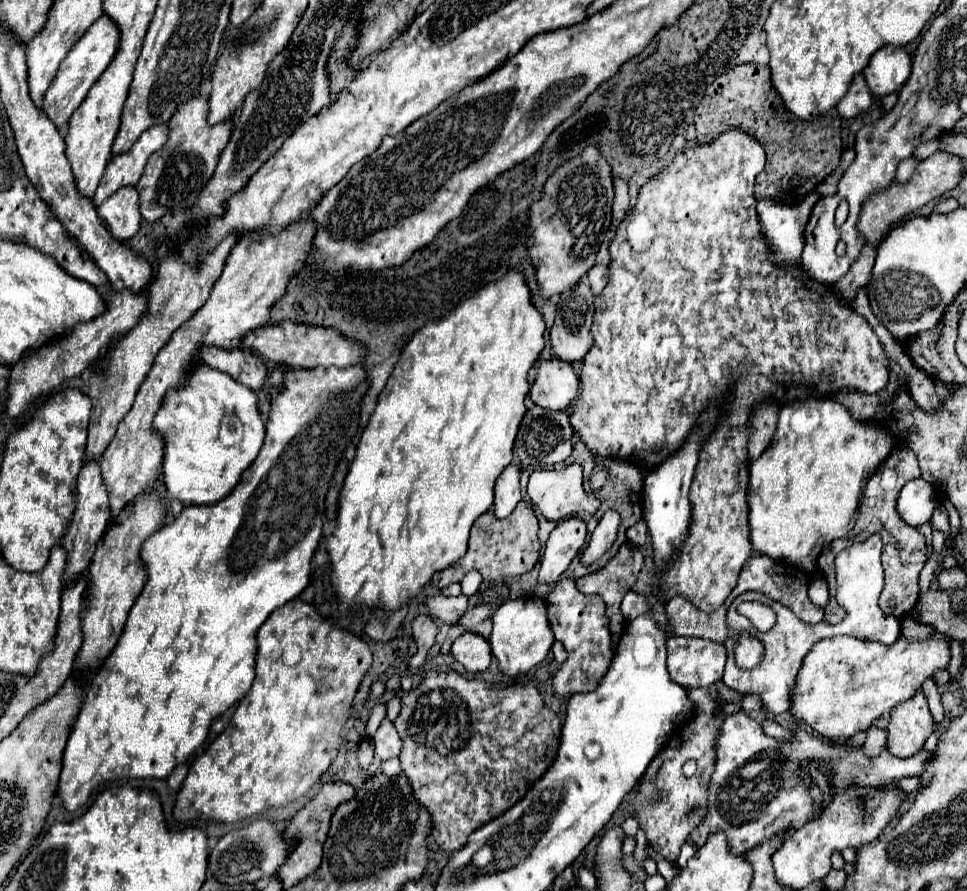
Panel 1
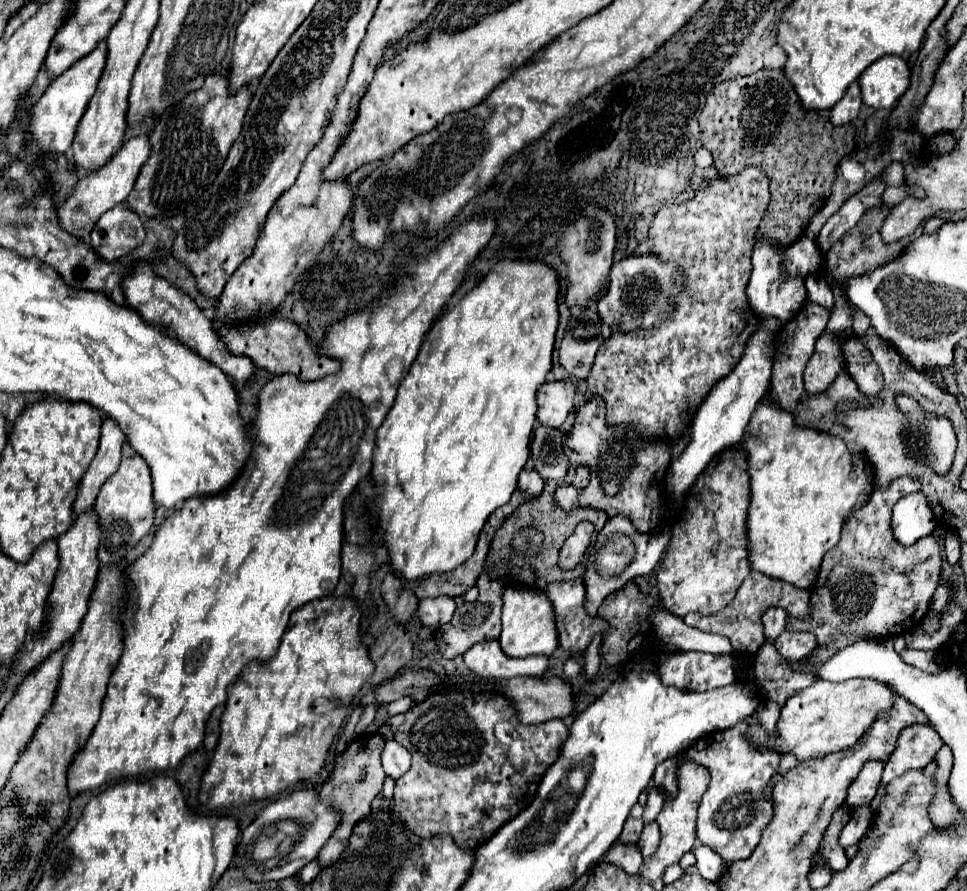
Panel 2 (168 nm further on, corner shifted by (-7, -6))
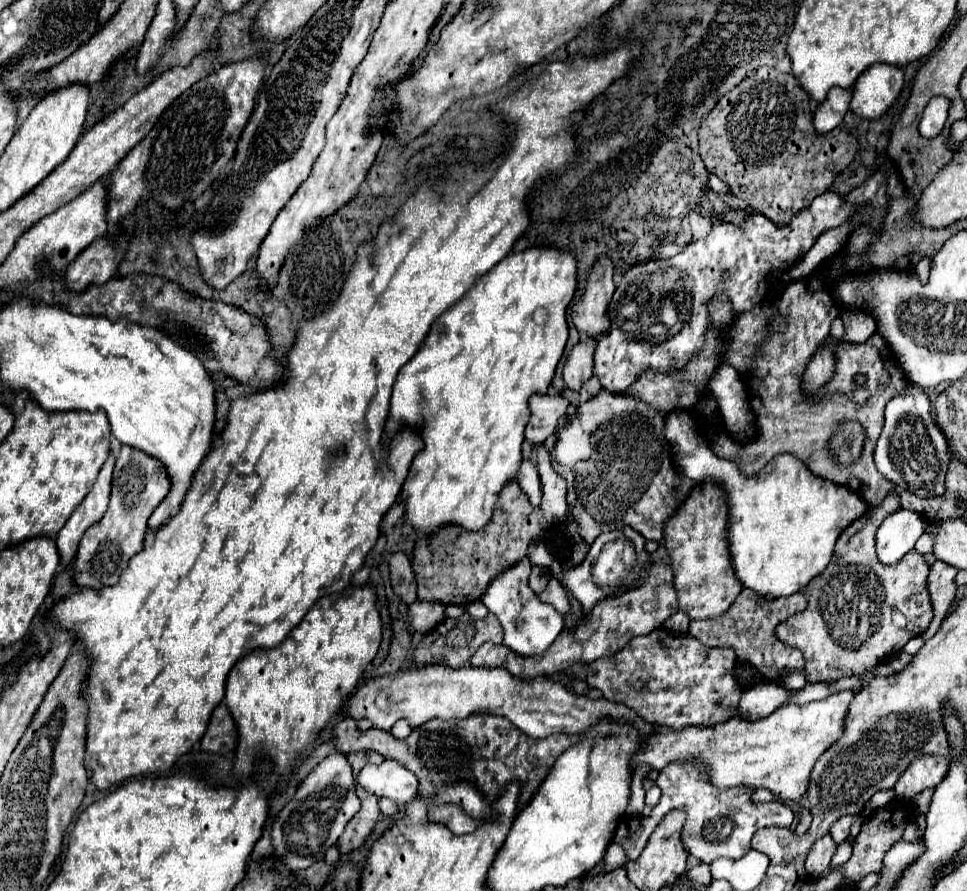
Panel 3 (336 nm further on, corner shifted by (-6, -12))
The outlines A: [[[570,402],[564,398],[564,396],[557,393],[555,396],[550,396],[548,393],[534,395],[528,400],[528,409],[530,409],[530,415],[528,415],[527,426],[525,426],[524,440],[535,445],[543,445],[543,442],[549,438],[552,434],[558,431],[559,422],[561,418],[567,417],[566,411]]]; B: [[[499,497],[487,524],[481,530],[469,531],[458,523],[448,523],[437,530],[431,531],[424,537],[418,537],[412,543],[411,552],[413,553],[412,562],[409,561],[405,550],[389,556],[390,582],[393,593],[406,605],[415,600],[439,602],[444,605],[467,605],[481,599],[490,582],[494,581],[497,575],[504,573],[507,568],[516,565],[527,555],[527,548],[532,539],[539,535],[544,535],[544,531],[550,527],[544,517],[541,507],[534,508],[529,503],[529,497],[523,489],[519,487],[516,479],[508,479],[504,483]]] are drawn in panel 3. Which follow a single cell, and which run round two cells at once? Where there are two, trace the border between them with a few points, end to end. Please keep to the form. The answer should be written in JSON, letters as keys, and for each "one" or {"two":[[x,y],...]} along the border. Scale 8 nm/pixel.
{"A":"one","B":{"two":[[412,562],[411,567],[415,574],[417,584],[416,596],[418,598]]}}

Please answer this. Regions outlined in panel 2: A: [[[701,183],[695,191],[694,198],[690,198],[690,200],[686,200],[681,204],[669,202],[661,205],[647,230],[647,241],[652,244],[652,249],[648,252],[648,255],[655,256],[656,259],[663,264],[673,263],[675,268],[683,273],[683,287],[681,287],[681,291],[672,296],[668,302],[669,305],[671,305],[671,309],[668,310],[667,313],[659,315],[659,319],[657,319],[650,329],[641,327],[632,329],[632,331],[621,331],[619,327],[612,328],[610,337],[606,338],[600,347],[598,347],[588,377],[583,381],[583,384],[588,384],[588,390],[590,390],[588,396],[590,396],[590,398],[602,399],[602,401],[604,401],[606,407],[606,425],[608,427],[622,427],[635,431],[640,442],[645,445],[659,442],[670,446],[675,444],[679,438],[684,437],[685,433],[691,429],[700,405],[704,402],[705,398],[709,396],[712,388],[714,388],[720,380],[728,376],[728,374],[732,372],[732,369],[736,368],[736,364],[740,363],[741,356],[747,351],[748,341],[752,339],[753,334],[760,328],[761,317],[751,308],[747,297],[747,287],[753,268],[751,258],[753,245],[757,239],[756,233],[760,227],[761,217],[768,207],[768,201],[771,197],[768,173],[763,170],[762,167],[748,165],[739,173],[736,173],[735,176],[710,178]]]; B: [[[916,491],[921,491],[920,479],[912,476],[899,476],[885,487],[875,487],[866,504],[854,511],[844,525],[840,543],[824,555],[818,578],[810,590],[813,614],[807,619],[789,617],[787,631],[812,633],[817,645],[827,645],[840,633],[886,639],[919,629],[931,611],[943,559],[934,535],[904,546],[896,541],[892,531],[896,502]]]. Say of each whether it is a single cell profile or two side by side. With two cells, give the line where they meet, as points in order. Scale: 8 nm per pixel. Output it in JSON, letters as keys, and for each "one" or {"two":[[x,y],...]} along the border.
{"A":"one","B":"one"}

